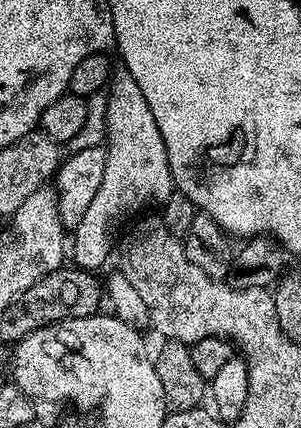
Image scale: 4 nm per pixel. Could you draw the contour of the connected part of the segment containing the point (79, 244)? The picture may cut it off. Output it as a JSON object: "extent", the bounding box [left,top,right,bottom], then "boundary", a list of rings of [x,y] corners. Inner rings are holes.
{"extent":[70,71,174,271],"boundary":[[[120,71],[111,78],[106,92],[106,175],[102,175],[98,203],[86,210],[86,215],[82,215],[82,223],[78,223],[70,237],[71,252],[72,249],[76,252],[75,264],[89,271],[100,271],[107,263],[108,256],[111,253],[113,256],[122,230],[133,218],[151,210],[148,208],[155,201],[163,203],[170,200],[174,192],[166,143],[162,143],[162,131],[158,131],[158,123],[154,123],[154,115],[150,112],[150,106],[146,104],[146,98],[142,96],[138,83],[134,83],[128,73]]]}

